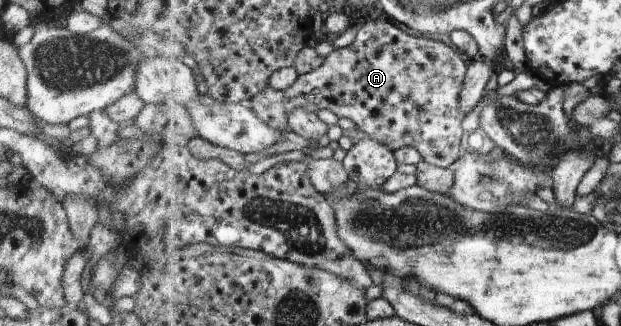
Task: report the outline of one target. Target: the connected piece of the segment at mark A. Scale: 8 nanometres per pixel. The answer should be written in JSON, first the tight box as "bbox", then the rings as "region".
{"bbox":[281,20,469,168],"region":[[[373,20],[365,22],[365,24],[359,27],[357,38],[355,38],[355,42],[351,46],[335,49],[326,56],[322,66],[305,75],[299,75],[297,81],[290,88],[281,92],[281,98],[283,98],[281,112],[291,112],[293,108],[305,108],[305,110],[315,113],[317,110],[328,109],[336,114],[338,119],[350,119],[369,137],[374,137],[379,142],[383,142],[383,144],[389,146],[394,152],[402,147],[411,146],[421,152],[421,156],[423,156],[424,161],[427,163],[437,167],[448,168],[448,166],[451,166],[463,154],[461,138],[463,138],[463,134],[466,132],[466,130],[463,130],[463,120],[466,120],[467,115],[461,112],[461,90],[463,90],[463,80],[465,80],[465,76],[467,75],[468,66],[469,63],[463,60],[463,56],[459,54],[458,50],[447,46],[445,42],[435,42],[435,40],[430,40],[428,37],[424,38],[423,36],[417,38],[413,34],[403,32],[401,28],[397,28],[389,20]]]}

